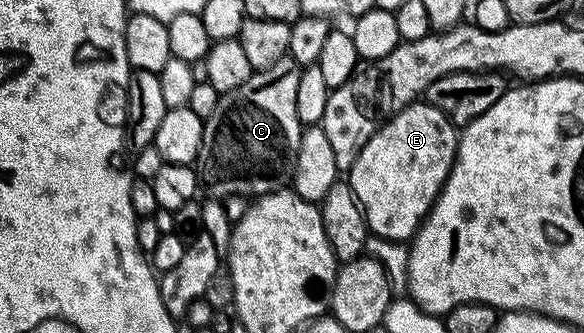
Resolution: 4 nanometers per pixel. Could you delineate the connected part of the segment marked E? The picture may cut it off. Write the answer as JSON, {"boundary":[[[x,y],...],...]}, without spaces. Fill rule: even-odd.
{"boundary":[[[413,102],[381,124],[346,172],[371,235],[411,241],[444,189],[456,161],[457,143],[457,125],[427,102]]]}

